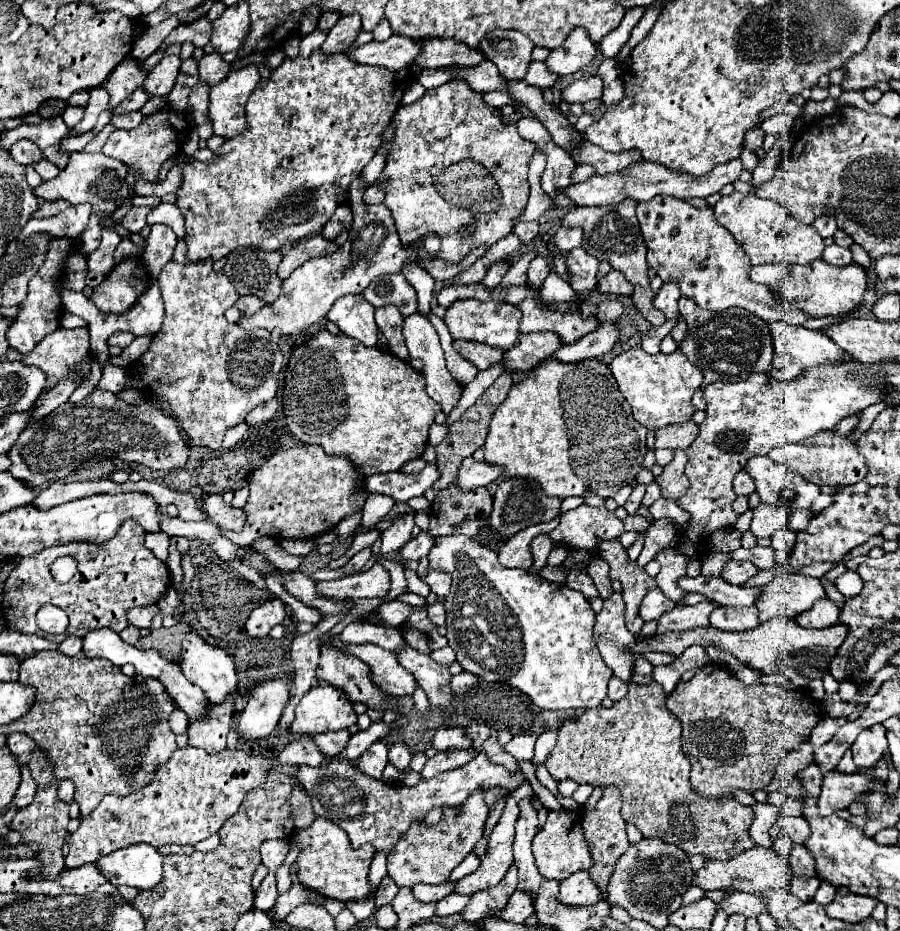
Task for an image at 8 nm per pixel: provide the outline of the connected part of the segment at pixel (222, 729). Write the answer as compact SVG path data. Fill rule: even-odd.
M232 696L220 704L210 704L208 714L200 720L190 722L188 726L188 744L202 748L210 754L226 748L226 736L234 722L232 714Z

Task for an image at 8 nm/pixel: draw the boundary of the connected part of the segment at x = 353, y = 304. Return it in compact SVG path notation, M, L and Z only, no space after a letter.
M362 294L358 296L342 296L336 300L332 310L326 316L334 322L342 334L358 340L364 346L374 348L378 344L378 328L374 322L374 308L364 300Z

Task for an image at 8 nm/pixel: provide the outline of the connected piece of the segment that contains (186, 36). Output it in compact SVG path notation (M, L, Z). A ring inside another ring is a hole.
M206 18L196 20L194 24L180 24L176 30L172 30L172 34L160 44L160 50L172 46L172 44L184 44L184 42L192 42L196 48L204 48L210 40L210 30L212 30L212 22Z

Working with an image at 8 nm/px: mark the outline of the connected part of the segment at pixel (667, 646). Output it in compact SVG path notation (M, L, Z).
M776 618L776 620L768 620L764 624L760 624L760 628L756 628L754 632L720 632L716 628L696 628L696 630L688 630L688 632L680 632L680 634L668 634L668 636L654 636L650 640L638 640L636 646L632 648L632 652L670 652L680 656L688 646L692 644L716 644L724 650L728 650L730 654L734 654L740 662L770 674L776 672L782 666L790 666L794 668L798 674L806 676L806 678L822 678L830 672L830 662L834 660L834 654L838 652L838 648L844 644L848 636L848 626L846 624L836 624L824 630L808 630L808 628L800 628L796 624L796 620L784 620L784 618Z

